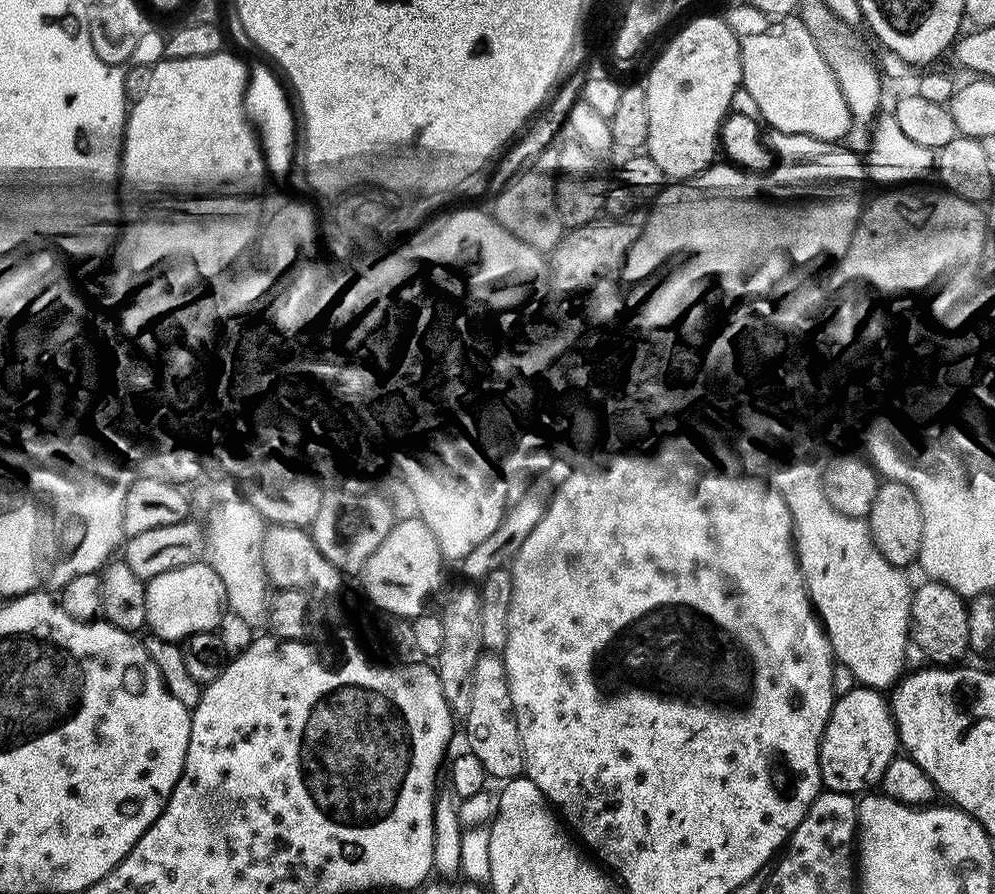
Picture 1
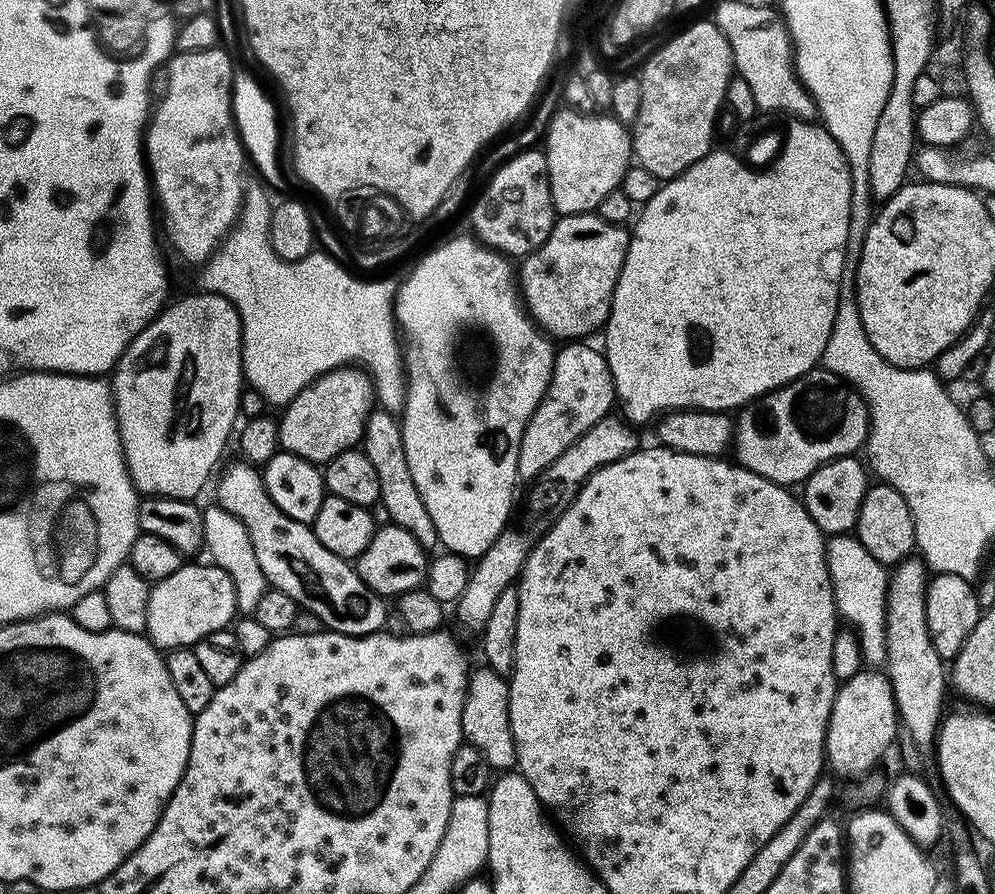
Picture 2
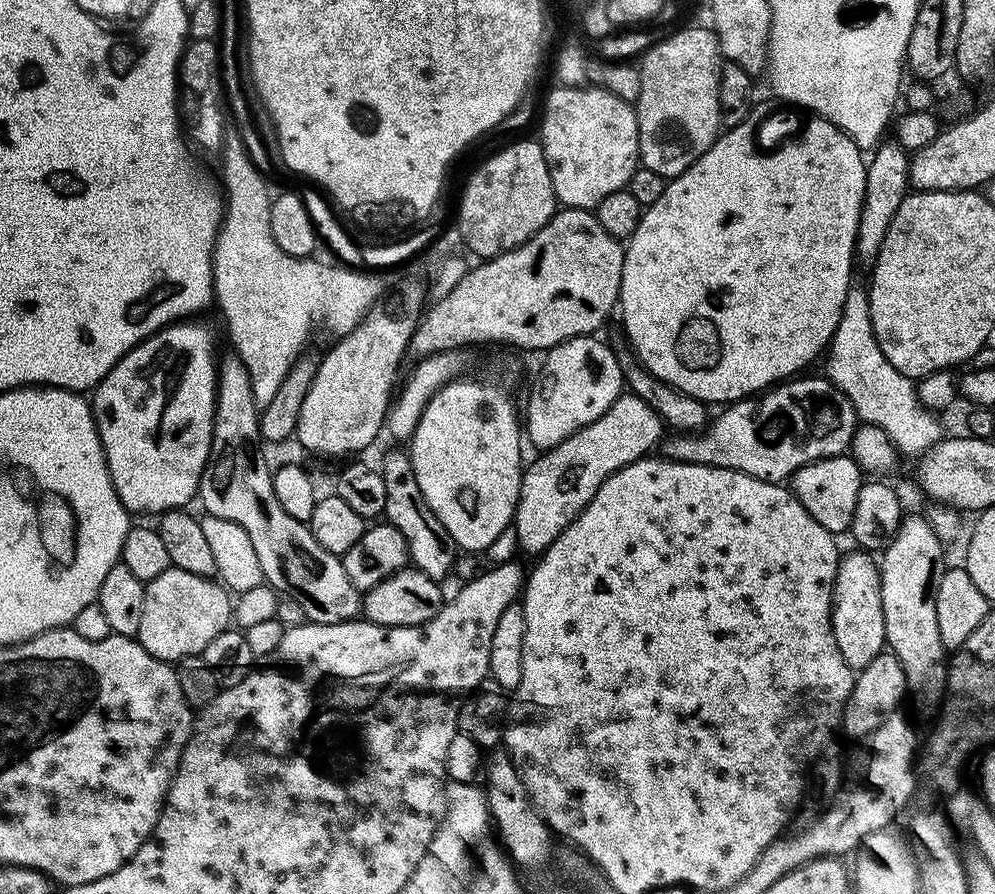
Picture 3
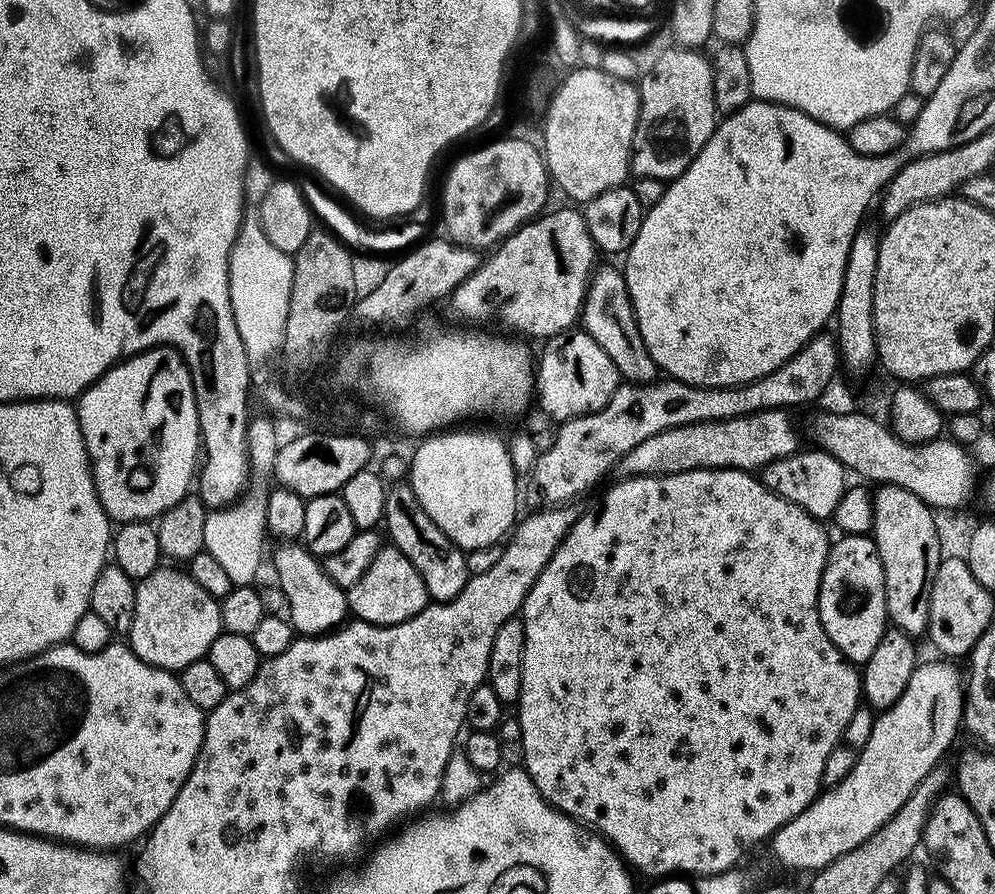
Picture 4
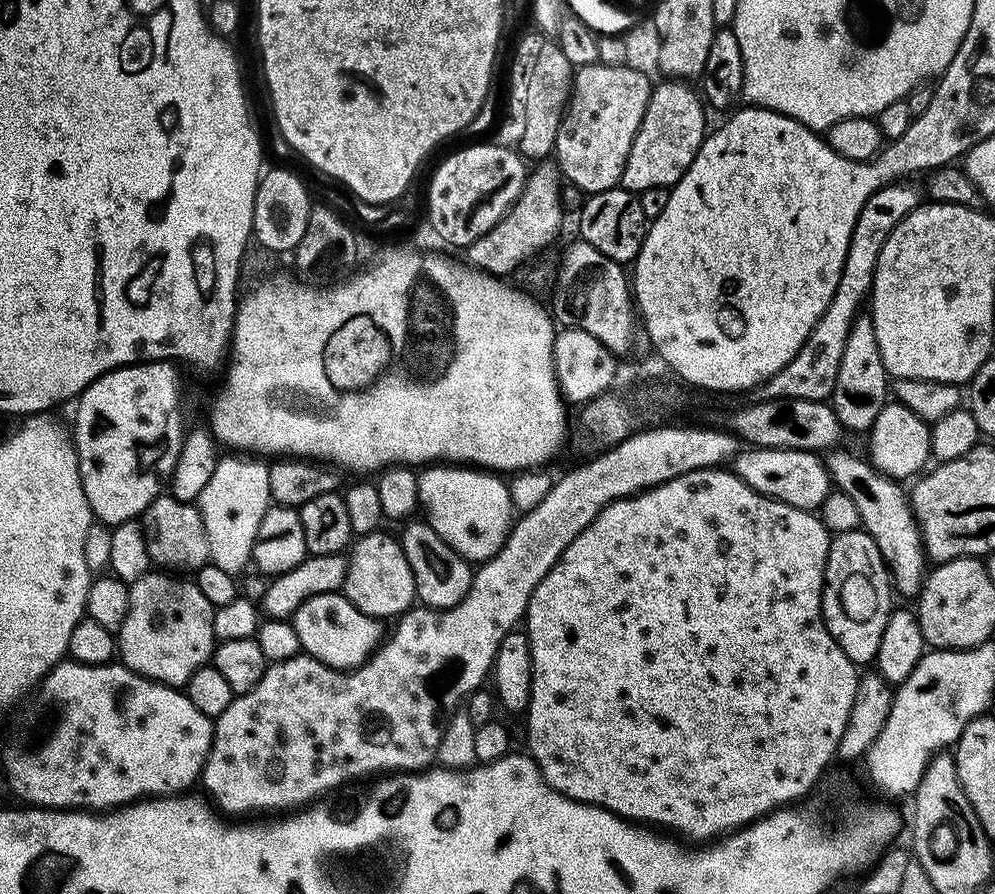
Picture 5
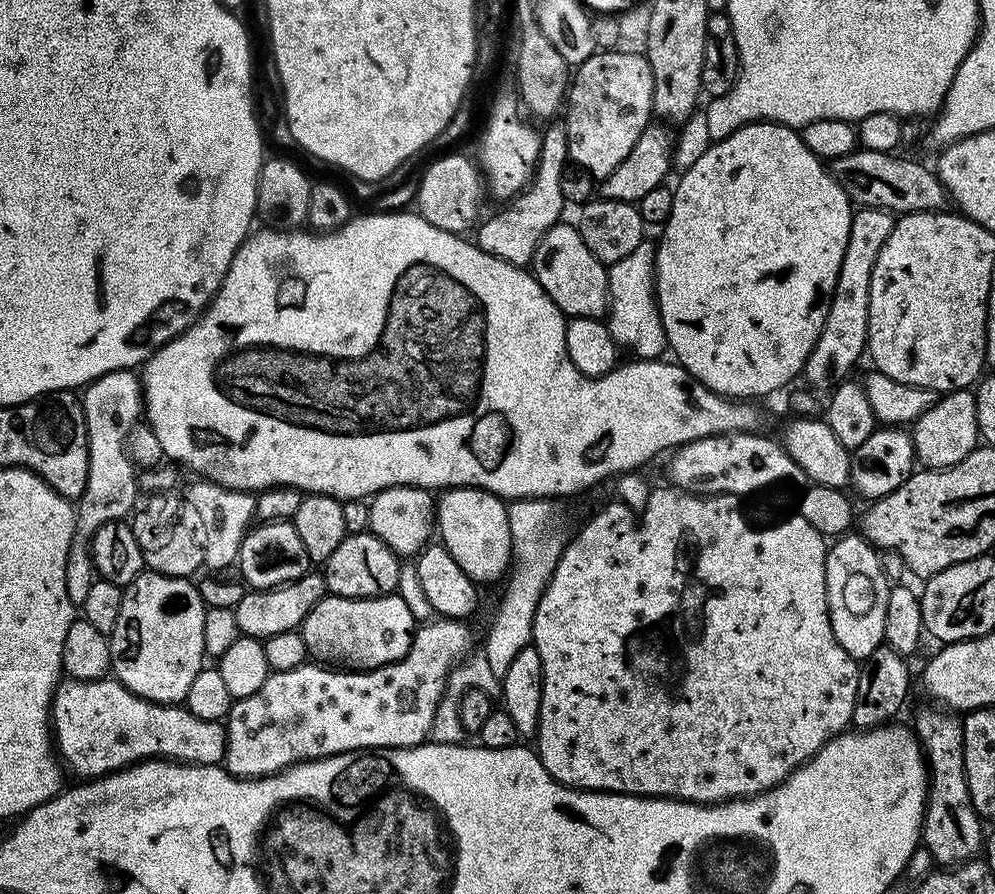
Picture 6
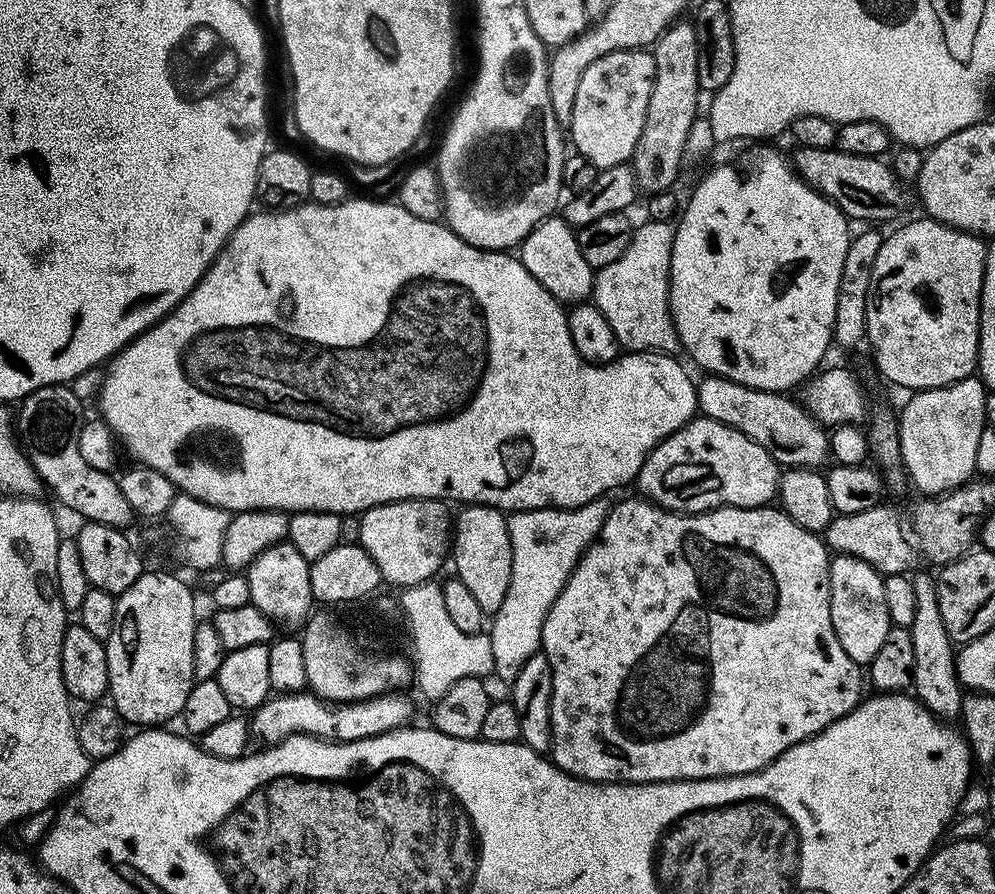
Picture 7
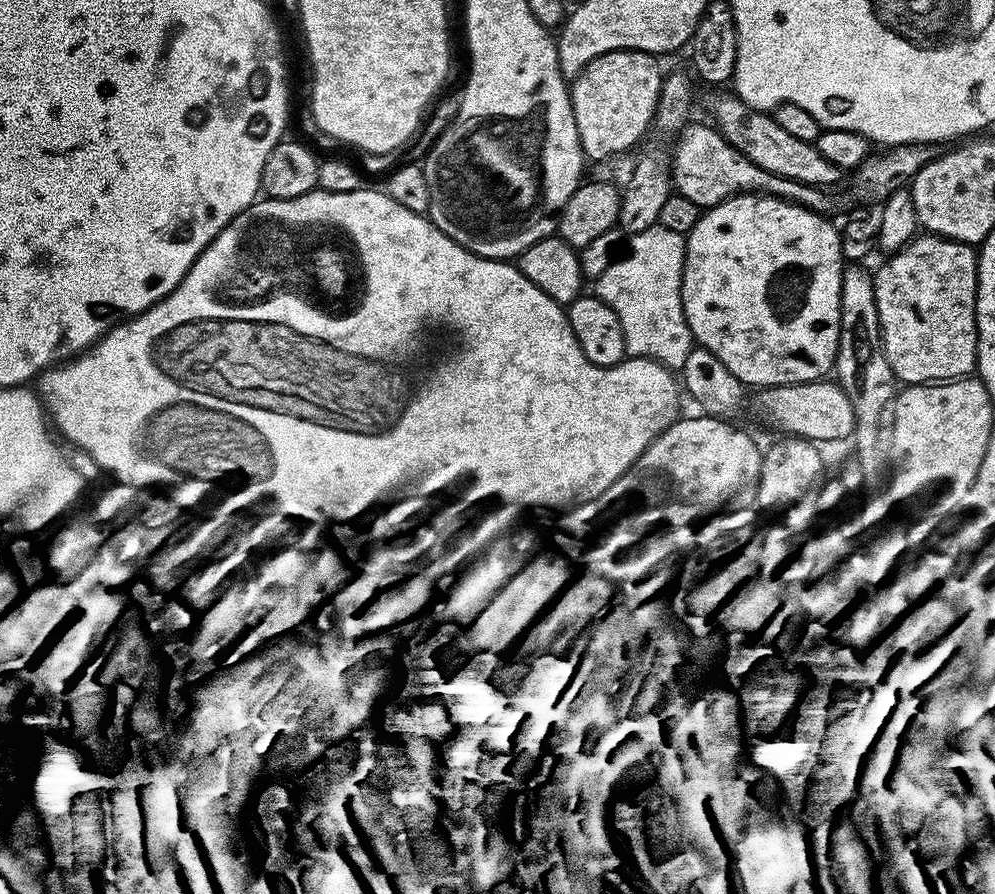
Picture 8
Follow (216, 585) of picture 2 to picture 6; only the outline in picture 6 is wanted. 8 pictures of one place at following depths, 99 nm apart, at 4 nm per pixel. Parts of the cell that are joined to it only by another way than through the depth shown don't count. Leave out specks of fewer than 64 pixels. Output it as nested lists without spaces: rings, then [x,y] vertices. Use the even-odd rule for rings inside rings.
[[[145,570],[134,582],[124,588],[122,610],[110,637],[112,645],[111,675],[126,686],[128,692],[148,700],[152,704],[167,706],[183,705],[186,694],[200,669],[205,667],[204,654],[204,614],[205,606],[200,597],[200,589],[191,579],[182,576],[163,576],[162,573]]]

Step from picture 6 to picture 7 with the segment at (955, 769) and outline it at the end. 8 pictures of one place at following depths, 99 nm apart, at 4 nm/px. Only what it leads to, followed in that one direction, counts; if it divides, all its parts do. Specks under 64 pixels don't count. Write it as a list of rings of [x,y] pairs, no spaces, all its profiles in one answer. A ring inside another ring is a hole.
[[[917,571],[911,577],[914,586],[914,602],[916,603],[914,622],[910,629],[914,646],[914,670],[912,671],[914,696],[935,716],[956,718],[960,715],[962,685],[956,678],[954,642],[949,638],[946,626],[942,622],[942,610],[938,610],[936,581],[933,573],[919,572]]]

